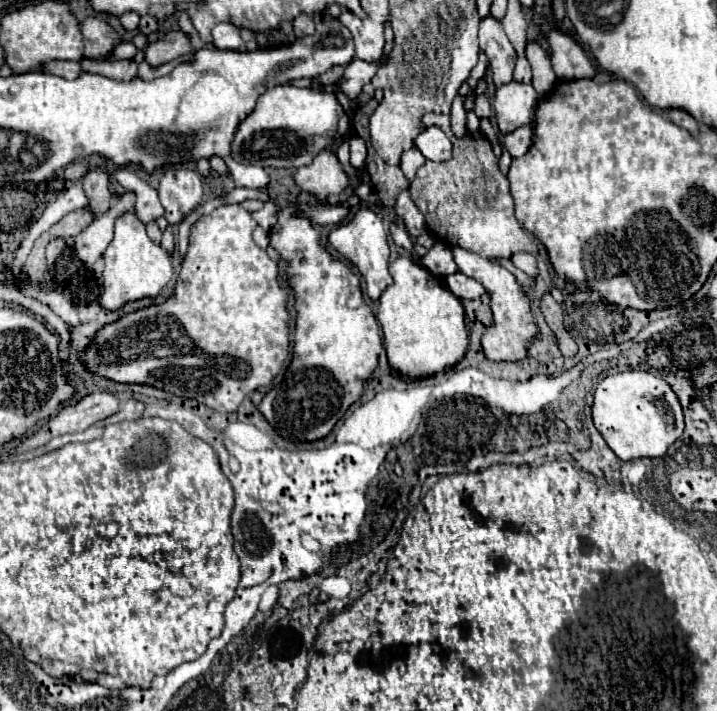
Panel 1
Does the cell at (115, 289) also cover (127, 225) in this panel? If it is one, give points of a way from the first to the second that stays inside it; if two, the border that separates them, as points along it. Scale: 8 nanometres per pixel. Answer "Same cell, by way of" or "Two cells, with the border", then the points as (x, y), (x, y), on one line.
Same cell, by way of (122, 257)

